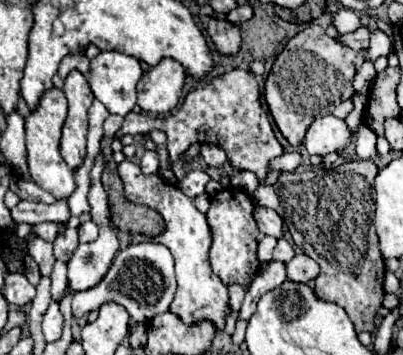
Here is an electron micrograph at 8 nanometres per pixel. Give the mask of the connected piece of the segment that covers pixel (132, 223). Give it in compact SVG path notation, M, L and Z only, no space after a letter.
M111 138L101 140L101 154L105 158L103 186L109 196L113 226L119 228L121 232L131 232L131 234L145 234L145 236L163 234L165 224L163 224L163 218L159 216L159 212L155 212L147 206L137 206L125 198L123 182L119 180L117 164L113 160Z

